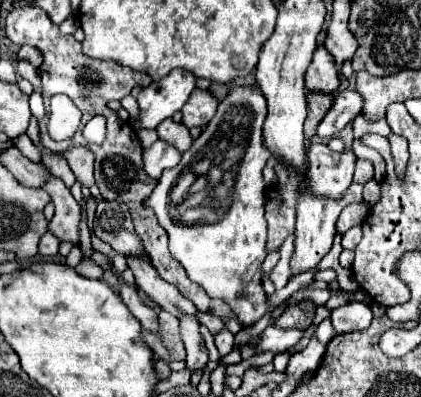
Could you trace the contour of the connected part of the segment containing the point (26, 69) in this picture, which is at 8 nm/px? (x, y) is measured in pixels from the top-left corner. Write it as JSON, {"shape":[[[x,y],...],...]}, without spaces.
{"shape":[[[18,61],[18,73],[20,73],[20,77],[28,79],[36,89],[40,89],[40,75],[38,75],[38,69],[34,69],[28,61]]]}

